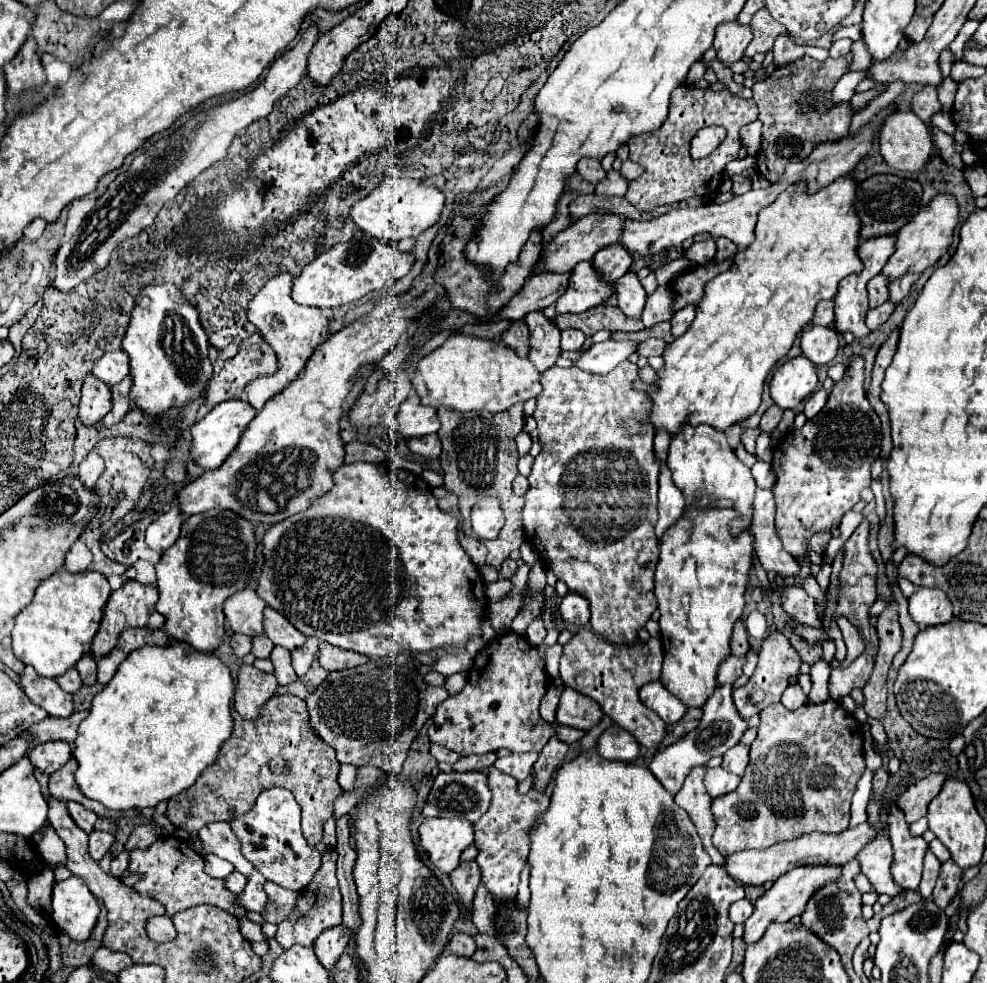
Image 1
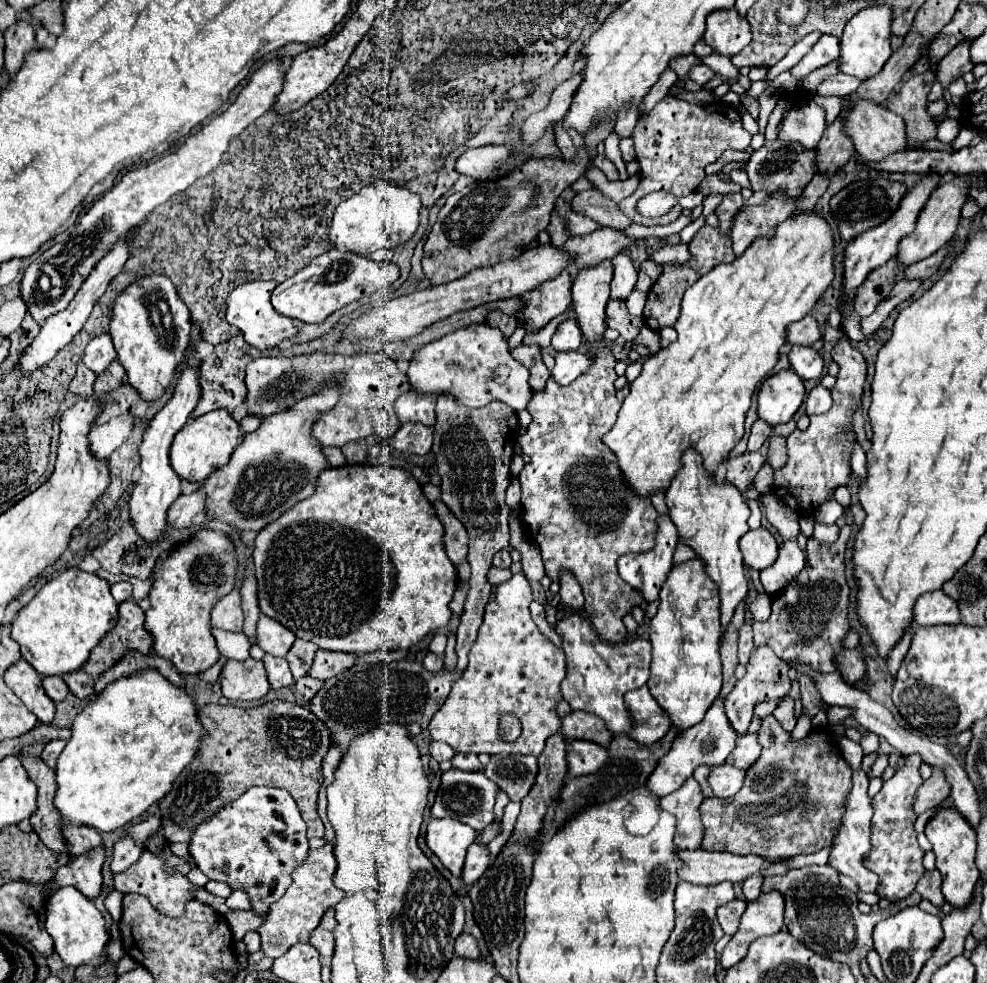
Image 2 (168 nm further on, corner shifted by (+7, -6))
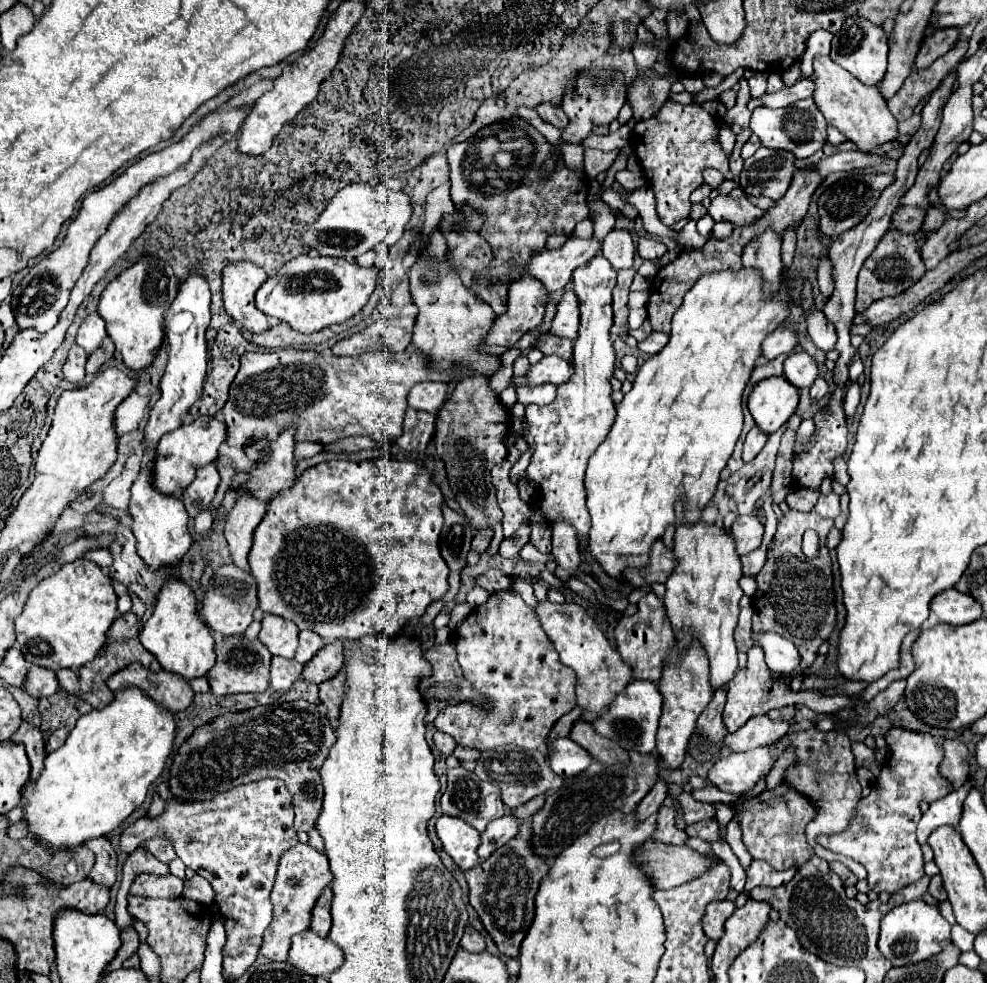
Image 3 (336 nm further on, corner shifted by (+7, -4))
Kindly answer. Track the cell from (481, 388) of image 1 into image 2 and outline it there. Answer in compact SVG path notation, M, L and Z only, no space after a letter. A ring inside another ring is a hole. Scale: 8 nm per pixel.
M471 324L423 346L411 360L407 378L417 394L451 394L461 406L483 408L491 400L505 402L513 410L527 408L533 390L529 388L529 370L511 354L505 336L487 324Z

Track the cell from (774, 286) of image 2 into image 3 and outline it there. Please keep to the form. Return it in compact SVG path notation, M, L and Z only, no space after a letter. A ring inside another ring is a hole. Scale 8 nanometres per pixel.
M751 268L739 272L721 270L705 274L685 294L681 308L673 316L671 338L667 346L651 356L637 372L633 388L625 394L617 408L611 432L591 456L587 466L587 508L591 514L591 530L587 534L587 552L599 562L601 570L621 580L627 568L649 566L649 550L667 526L675 526L675 504L683 502L683 522L701 520L703 508L715 494L719 474L725 468L735 442L743 428L741 396L747 380L761 354L761 342L789 314L789 296L785 286L777 298L767 298L761 290L761 276Z

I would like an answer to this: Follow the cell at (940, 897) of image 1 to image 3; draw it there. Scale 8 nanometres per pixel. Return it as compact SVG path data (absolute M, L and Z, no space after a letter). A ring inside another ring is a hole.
M939 874L931 878L931 884L929 884L929 894L931 894L935 900L939 900L939 902L947 900L947 894L945 894L945 888L943 888L943 882L941 882L941 876L939 876Z

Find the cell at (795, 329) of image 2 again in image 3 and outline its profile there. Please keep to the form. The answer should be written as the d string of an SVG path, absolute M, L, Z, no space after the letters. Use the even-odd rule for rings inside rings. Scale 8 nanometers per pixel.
M781 324L777 330L773 330L761 344L761 358L773 360L781 354L791 354L797 346L797 334Z

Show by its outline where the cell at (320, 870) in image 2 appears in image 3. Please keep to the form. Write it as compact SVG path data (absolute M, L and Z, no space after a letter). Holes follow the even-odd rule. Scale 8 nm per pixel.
M297 844L285 850L279 860L273 892L271 892L271 904L273 904L273 920L269 928L263 934L263 944L261 944L261 954L267 956L273 962L285 962L287 952L291 946L291 936L299 934L309 928L311 922L311 910L323 892L325 886L333 880L333 874L329 870L329 860L323 852L317 852L315 848L307 844Z

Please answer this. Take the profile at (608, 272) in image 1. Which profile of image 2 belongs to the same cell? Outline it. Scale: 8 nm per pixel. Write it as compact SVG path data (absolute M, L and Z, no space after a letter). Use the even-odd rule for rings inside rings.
M603 260L597 266L579 270L573 282L573 310L583 340L597 348L597 362L569 386L559 386L550 377L545 392L533 392L527 406L533 420L527 434L519 438L523 452L531 460L521 470L519 482L523 524L541 550L547 576L559 580L561 568L569 568L583 588L585 614L593 628L601 640L619 644L627 636L623 618L635 606L643 608L645 598L621 580L617 558L627 552L647 552L653 548L657 510L649 496L633 496L633 492L621 484L617 460L613 460L609 448L601 444L601 436L613 428L621 410L613 386L617 380L615 358L601 342L611 276L613 262Z

